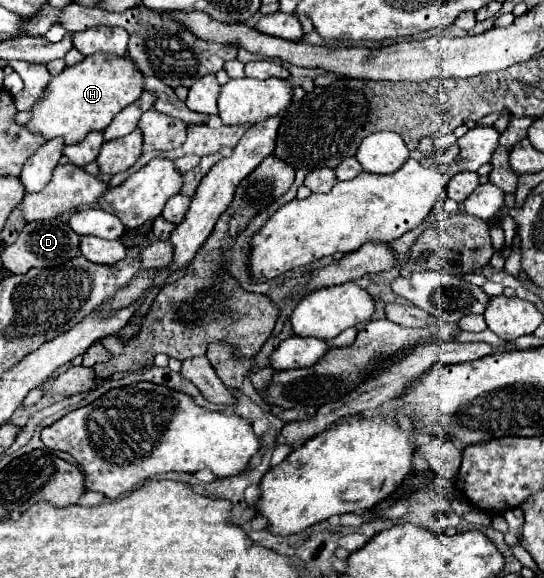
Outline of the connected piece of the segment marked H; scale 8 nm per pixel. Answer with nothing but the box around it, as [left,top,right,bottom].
[27,54,145,144]

